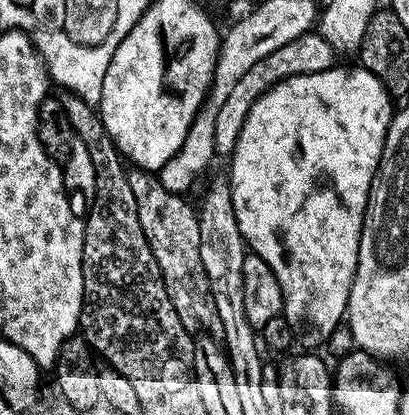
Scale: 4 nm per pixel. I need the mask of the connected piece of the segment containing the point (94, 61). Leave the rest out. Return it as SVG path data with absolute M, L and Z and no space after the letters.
M115 24L113 31L109 31L109 35L105 35L105 39L96 45L78 45L76 41L69 39L69 35L62 29L36 28L33 33L35 50L39 52L39 56L42 57L44 65L47 67L48 78L54 84L56 81L61 87L60 90L75 93L91 105L98 106L105 71L109 71L113 51L117 51L121 39L125 39L125 35L129 35L131 30L130 24L123 24Z

